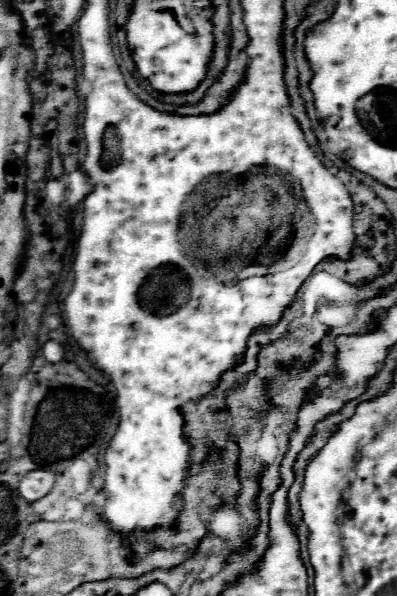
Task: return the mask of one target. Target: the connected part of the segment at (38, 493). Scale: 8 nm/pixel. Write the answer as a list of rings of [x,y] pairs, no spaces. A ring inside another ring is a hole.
[[[32,470],[32,472],[28,472],[28,474],[22,478],[18,490],[20,490],[20,494],[22,494],[26,500],[34,502],[34,500],[46,496],[46,494],[52,490],[54,480],[56,480],[56,476],[54,476],[54,472],[50,472],[50,470]]]

